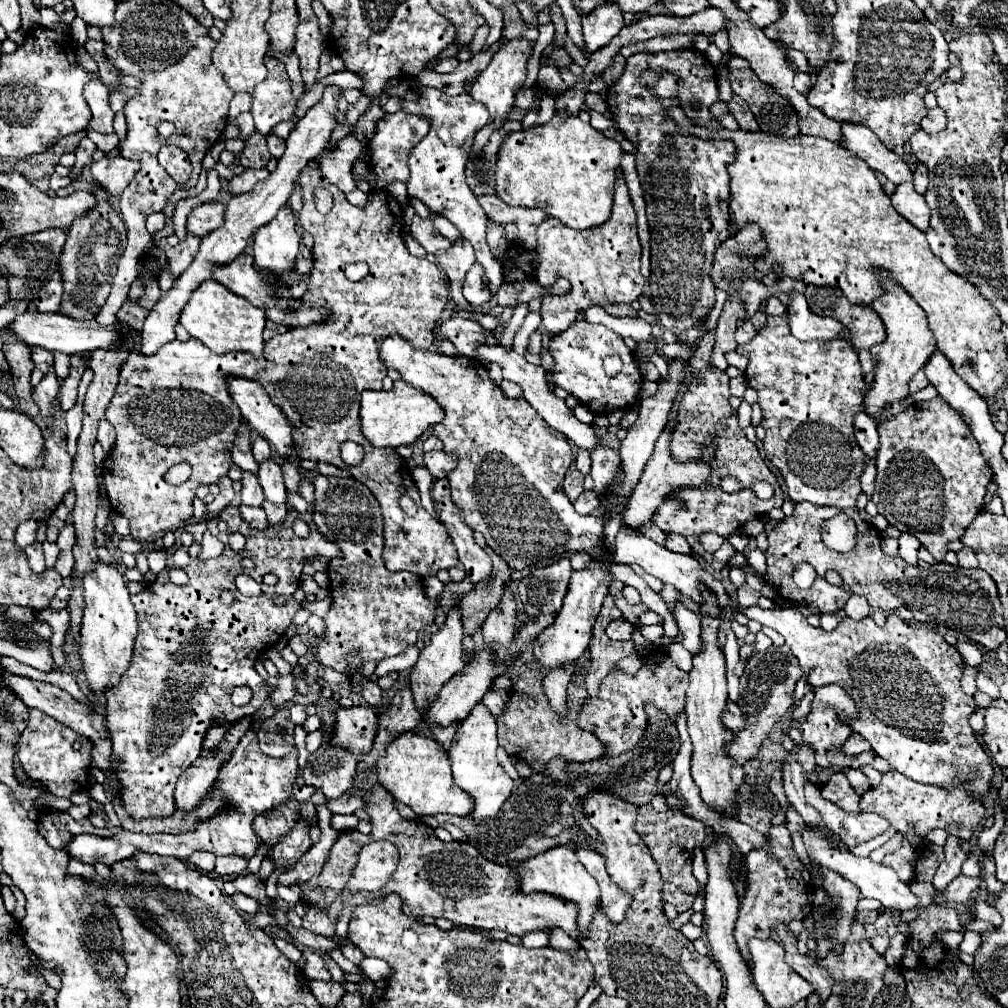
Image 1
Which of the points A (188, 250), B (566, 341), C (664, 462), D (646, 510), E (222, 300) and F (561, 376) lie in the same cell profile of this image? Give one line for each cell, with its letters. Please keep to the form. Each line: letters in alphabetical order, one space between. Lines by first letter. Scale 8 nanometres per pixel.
A
B F
C D
E

